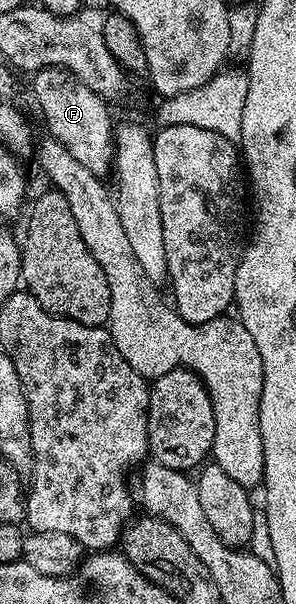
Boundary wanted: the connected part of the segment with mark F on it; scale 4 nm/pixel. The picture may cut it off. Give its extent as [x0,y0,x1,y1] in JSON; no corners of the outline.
[34,67,115,177]

